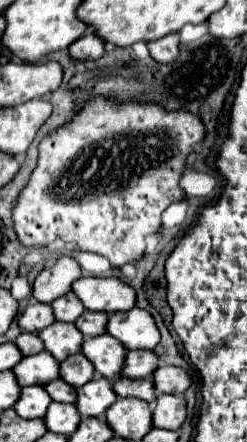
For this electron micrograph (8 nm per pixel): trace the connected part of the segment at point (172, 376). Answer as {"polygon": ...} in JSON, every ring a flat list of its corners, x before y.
{"polygon":[[159,366,153,372,153,386,155,386,155,392,183,396,183,392,191,386,191,380,189,380,189,374,183,368]]}

